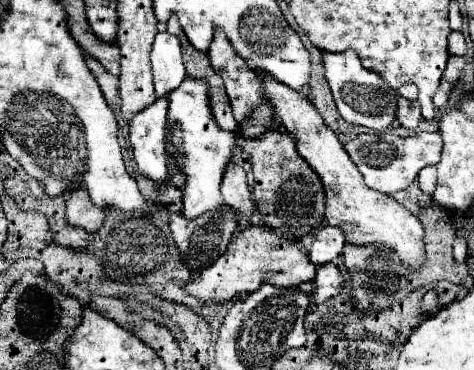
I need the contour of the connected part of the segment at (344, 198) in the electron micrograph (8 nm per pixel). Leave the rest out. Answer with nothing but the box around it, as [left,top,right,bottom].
[263,76,427,270]

